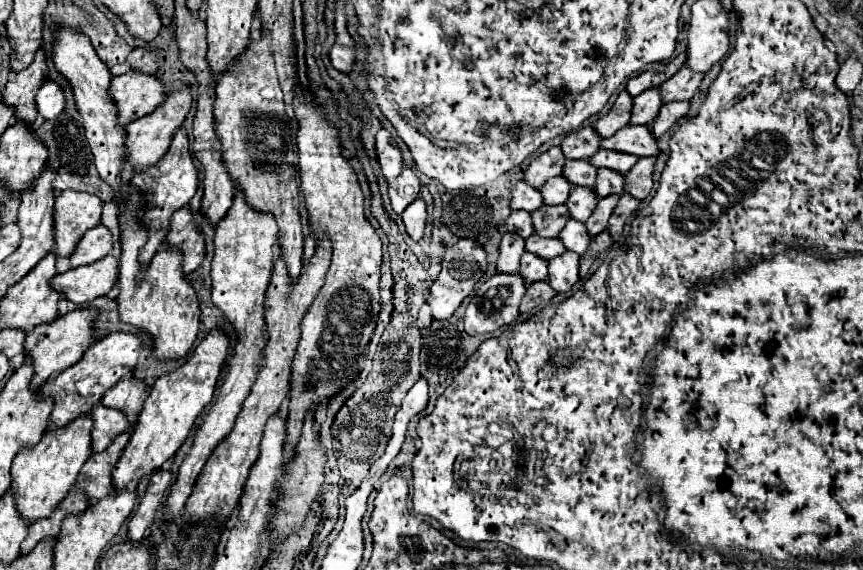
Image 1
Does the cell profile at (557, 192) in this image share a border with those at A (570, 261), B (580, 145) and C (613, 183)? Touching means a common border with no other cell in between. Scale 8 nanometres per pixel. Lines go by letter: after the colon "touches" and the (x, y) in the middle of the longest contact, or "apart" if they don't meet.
A: apart
B: apart
C: apart

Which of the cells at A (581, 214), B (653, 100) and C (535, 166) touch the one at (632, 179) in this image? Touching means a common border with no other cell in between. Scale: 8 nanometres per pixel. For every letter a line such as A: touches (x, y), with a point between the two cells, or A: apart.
A: apart
B: apart
C: apart

